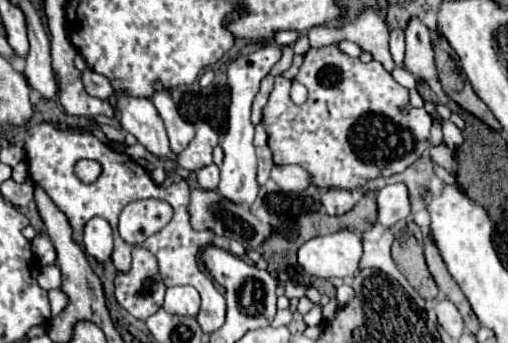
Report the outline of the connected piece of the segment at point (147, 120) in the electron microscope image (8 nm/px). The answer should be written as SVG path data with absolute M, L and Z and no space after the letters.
M126 90L116 92L116 110L120 112L122 128L134 134L138 142L144 144L152 154L160 156L166 170L176 166L174 154L170 152L166 140L166 130L162 128L162 120L148 98L130 96Z

